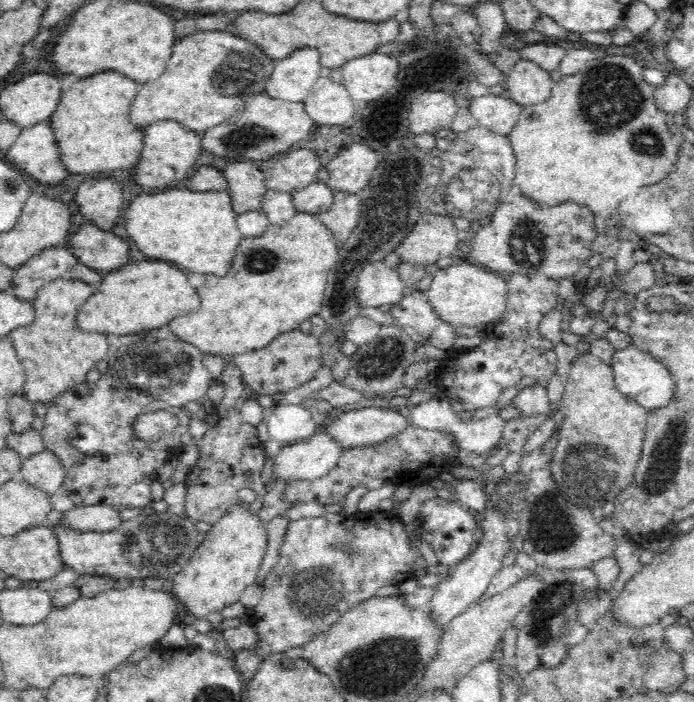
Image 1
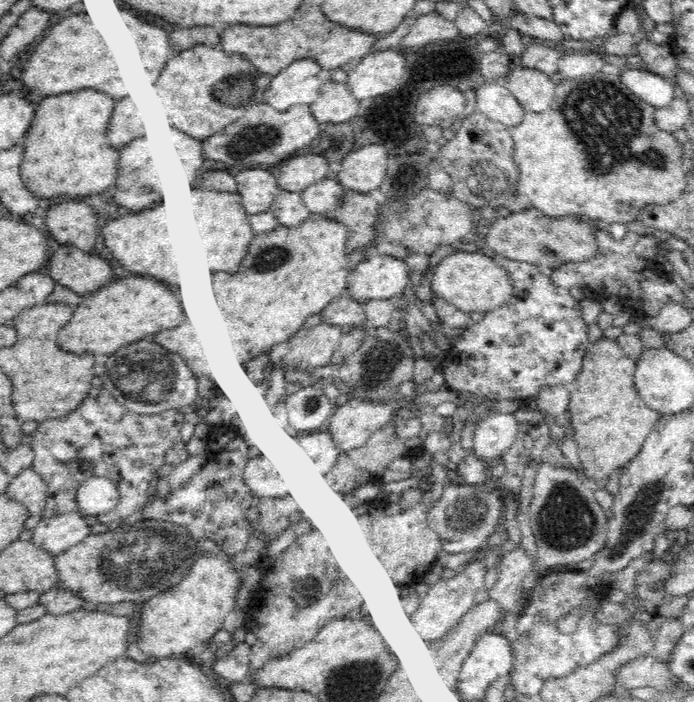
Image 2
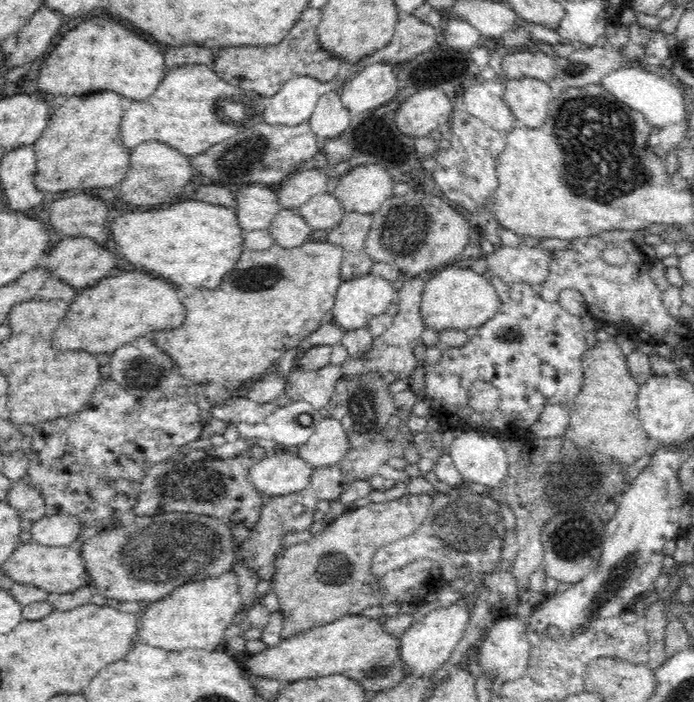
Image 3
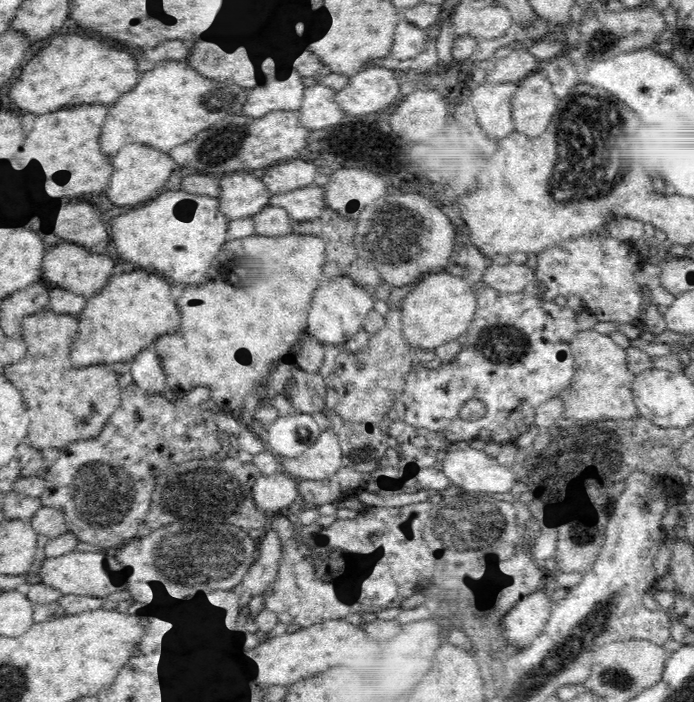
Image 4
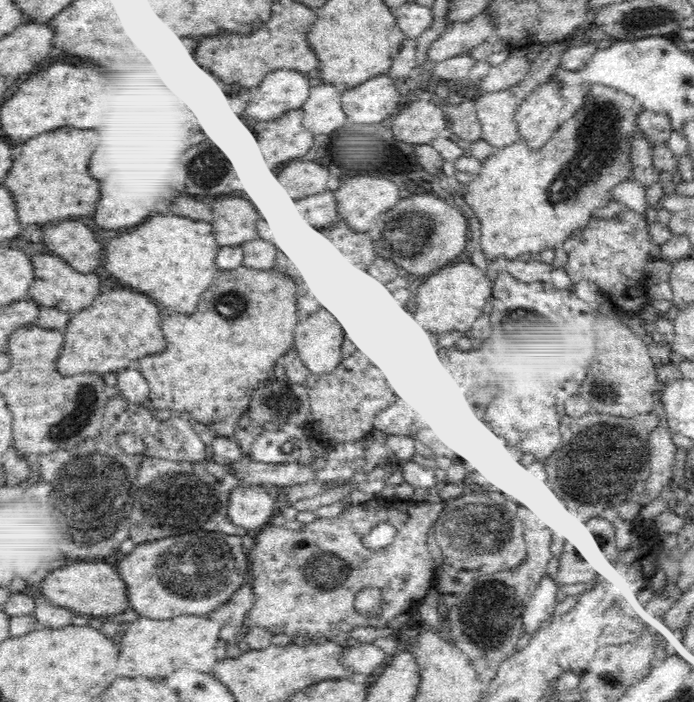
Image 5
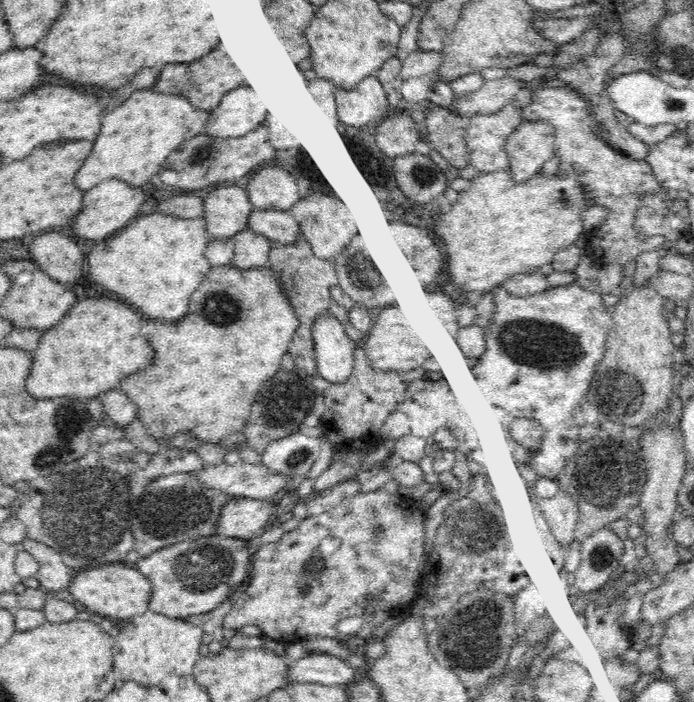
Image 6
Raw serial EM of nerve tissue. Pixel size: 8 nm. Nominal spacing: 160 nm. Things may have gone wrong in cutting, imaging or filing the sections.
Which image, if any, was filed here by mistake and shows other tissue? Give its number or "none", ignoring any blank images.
none

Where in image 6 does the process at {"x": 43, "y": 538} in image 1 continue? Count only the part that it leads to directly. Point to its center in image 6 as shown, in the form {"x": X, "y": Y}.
{"x": 115, "y": 591}

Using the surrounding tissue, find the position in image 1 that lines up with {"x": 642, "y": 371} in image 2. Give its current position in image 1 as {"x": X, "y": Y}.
{"x": 632, "y": 378}

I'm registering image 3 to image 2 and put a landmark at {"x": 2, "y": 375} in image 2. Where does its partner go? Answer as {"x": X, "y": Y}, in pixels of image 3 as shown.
{"x": 0, "y": 363}

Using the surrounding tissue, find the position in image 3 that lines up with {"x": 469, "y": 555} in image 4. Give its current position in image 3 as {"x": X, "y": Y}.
{"x": 473, "y": 559}

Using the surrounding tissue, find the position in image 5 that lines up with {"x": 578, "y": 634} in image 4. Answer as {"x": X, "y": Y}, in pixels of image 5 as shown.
{"x": 568, "y": 637}

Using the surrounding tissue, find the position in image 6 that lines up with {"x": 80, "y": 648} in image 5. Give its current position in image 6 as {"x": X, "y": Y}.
{"x": 91, "y": 637}

